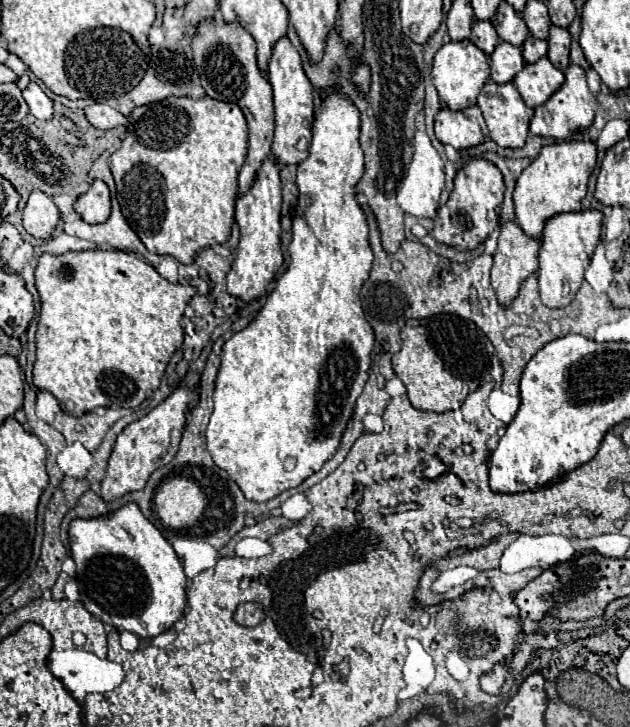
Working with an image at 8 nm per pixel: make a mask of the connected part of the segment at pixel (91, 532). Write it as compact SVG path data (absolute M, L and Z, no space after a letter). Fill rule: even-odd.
M126 504L118 512L102 518L82 520L76 518L70 524L70 550L76 562L76 582L80 588L80 600L90 614L104 624L114 626L118 632L132 632L146 638L156 638L166 632L184 614L186 606L186 574L180 558L168 540L142 516L136 504Z

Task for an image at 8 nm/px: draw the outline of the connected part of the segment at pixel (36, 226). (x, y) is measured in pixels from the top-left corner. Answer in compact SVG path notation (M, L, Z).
M32 192L24 210L24 230L34 238L48 240L54 234L60 216L62 214L50 196L44 192Z

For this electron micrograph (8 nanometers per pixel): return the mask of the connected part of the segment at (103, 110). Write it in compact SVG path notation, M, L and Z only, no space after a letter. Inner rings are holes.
M96 102L96 104L92 104L92 106L86 106L84 112L86 112L88 122L90 122L92 126L96 126L96 128L102 128L102 130L128 124L128 120L126 120L120 112L116 112L114 108L110 108L108 104Z

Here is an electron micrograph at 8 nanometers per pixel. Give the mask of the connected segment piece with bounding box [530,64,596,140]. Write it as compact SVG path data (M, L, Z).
M568 66L566 70L566 82L560 86L558 92L550 96L550 100L536 108L536 114L530 122L530 134L542 136L542 138L554 138L554 140L568 140L574 132L586 130L596 112L596 98L586 86L586 72L580 66Z

